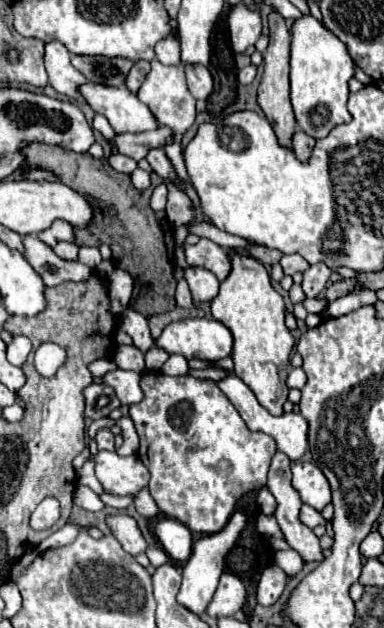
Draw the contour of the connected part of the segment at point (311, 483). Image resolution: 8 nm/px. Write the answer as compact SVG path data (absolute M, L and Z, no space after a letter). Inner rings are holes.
M293 462L293 488L301 494L303 504L313 506L315 510L323 510L331 502L329 482L323 472L311 462Z

